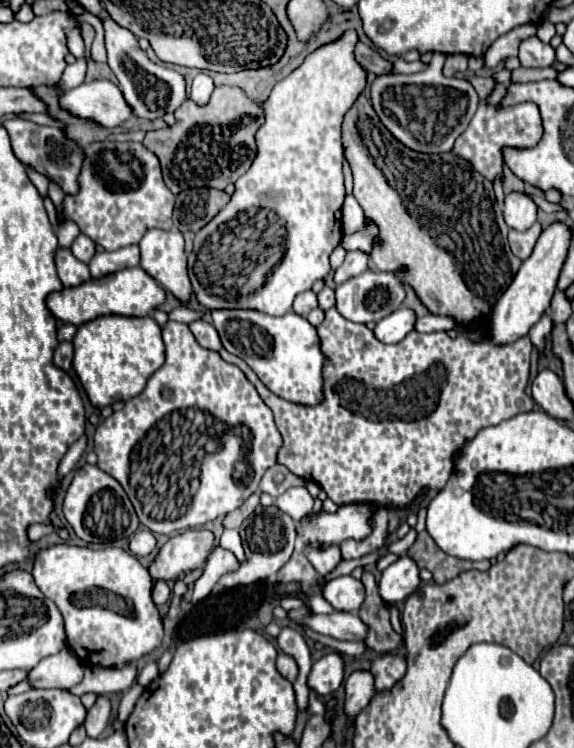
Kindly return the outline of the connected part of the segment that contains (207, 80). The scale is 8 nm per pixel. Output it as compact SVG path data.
M199 73L199 75L193 79L189 97L191 97L193 101L197 101L199 105L203 105L203 103L207 103L213 87L215 87L215 85L213 85L213 79L211 79L207 73Z

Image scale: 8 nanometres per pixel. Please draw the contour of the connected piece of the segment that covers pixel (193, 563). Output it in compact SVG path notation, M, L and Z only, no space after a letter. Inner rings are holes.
M187 529L183 533L173 535L161 545L147 571L153 581L161 579L175 583L187 571L203 567L213 547L215 547L213 531Z

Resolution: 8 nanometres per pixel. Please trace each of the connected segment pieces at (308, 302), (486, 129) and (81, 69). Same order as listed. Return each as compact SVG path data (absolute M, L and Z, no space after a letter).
M303 291L297 295L295 303L293 303L293 311L299 315L307 315L311 309L317 307L317 295L313 291Z
M481 101L469 127L457 137L453 145L453 153L469 161L483 177L487 177L489 181L495 181L497 177L503 179L503 163L505 163L503 149L505 147L515 147L515 149L535 147L541 141L541 137L543 137L543 123L539 117L539 107L533 101L519 103L513 107L489 105Z
M81 57L73 65L65 67L63 77L59 79L59 83L55 83L55 87L59 91L65 91L65 89L73 89L73 87L81 85L85 79L85 71L87 71L87 57Z

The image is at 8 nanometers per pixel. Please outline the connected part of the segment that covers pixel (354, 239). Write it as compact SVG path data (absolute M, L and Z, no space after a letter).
M367 223L363 229L359 229L357 233L353 235L347 235L345 241L343 241L343 247L345 251L353 251L353 249L361 249L361 251L367 251L371 253L371 243L373 239L377 237L377 227Z

